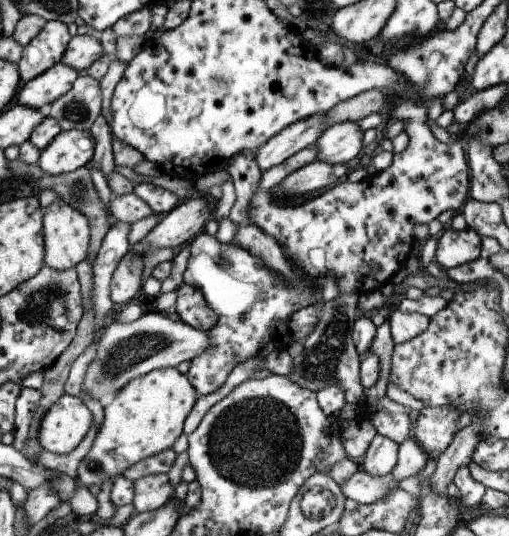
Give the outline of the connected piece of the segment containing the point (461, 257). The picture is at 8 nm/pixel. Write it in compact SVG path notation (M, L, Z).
M467 226L460 231L445 230L439 236L439 239L436 240L435 260L442 271L449 270L449 268L453 268L454 266L461 266L461 264L467 264L467 262L478 258L480 242L481 237Z

